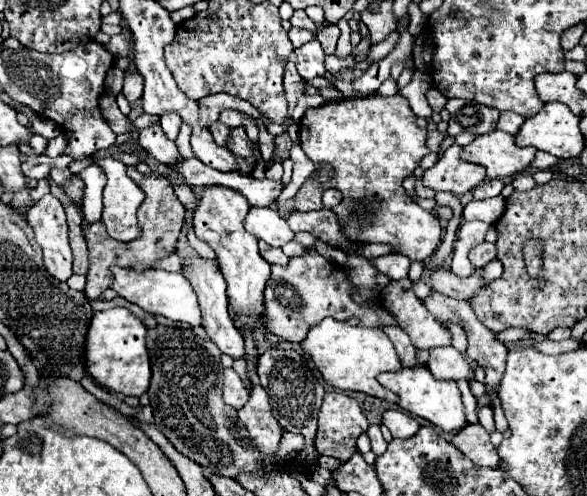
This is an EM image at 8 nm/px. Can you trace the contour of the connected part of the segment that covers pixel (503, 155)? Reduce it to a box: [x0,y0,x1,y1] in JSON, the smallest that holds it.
[461,129,537,179]

